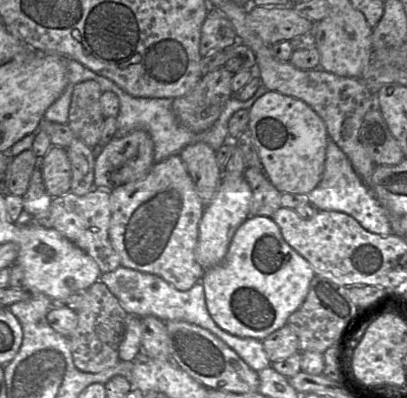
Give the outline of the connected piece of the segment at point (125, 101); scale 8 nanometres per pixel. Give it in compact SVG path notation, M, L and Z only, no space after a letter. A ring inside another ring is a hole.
M74 59L66 60L66 69L69 83L76 85L83 81L92 80L99 84L102 91L111 91L117 95L120 106L117 116L117 130L115 132L115 138L121 138L136 130L143 130L147 132L154 144L155 162L160 162L169 156L179 156L183 148L197 142L207 144L214 151L218 150L222 145L231 141L228 133L228 121L231 116L239 109L249 110L259 97L269 91L263 84L261 84L254 96L247 101L241 101L235 96L232 96L226 103L226 106L218 120L211 128L200 133L194 133L179 123L172 110L173 99L134 97L125 92L112 80L98 75Z

